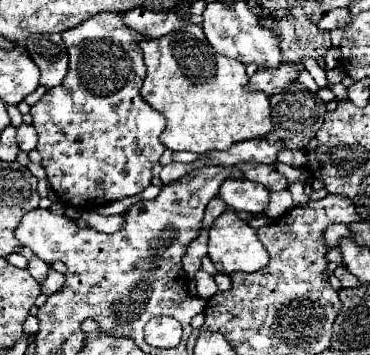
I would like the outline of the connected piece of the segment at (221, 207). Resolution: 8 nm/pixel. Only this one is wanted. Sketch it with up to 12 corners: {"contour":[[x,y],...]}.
{"contour":[[220,197],[208,203],[204,229],[210,229],[214,219],[226,211],[226,203]]}

